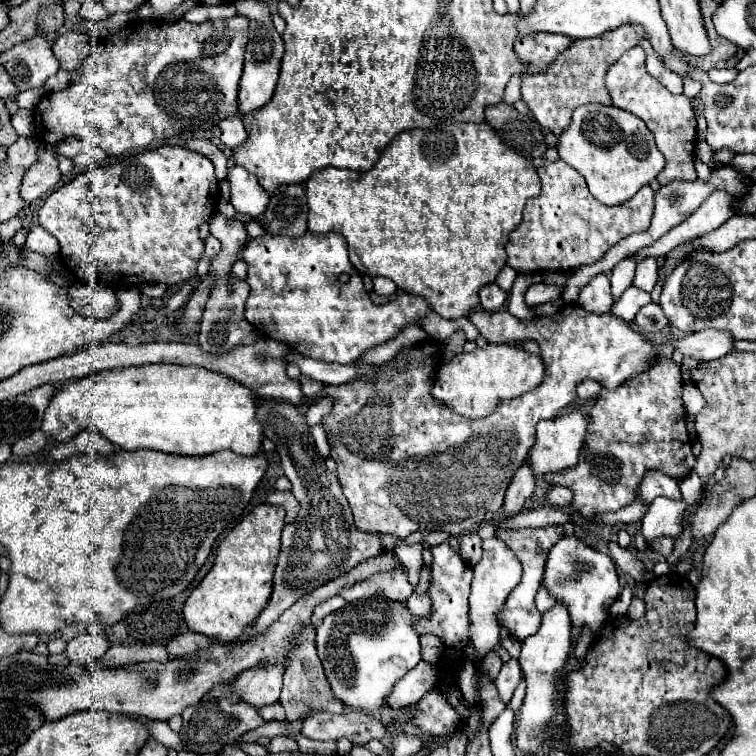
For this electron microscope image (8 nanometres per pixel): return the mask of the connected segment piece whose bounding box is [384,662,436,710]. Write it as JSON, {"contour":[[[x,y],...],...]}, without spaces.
{"contour":[[[418,662],[418,666],[414,666],[404,678],[400,678],[392,692],[386,698],[386,706],[388,708],[406,708],[416,704],[416,700],[420,700],[428,690],[432,690],[432,686],[436,684],[434,678],[434,666],[430,666],[428,662]]]}

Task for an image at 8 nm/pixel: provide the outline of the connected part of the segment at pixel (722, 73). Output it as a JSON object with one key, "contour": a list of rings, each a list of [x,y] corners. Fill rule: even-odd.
{"contour":[[[735,68],[732,69],[711,69],[708,71],[709,78],[718,84],[723,82],[730,82],[736,78],[738,71]]]}

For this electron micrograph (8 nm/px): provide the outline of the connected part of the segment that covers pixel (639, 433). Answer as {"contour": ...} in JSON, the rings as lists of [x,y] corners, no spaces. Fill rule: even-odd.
{"contour":[[[670,358],[654,360],[646,372],[622,382],[618,388],[614,390],[602,388],[598,402],[590,412],[590,430],[584,442],[584,450],[580,452],[578,464],[560,472],[544,474],[544,480],[548,484],[560,484],[570,488],[574,494],[574,500],[570,504],[572,512],[578,514],[588,526],[604,528],[606,524],[598,524],[596,516],[604,512],[616,512],[634,502],[638,498],[638,486],[646,476],[646,472],[660,470],[674,480],[682,480],[692,472],[696,458],[692,454],[692,444],[688,444],[690,436],[686,432],[684,414],[686,410],[682,406],[680,366],[674,364]]]}

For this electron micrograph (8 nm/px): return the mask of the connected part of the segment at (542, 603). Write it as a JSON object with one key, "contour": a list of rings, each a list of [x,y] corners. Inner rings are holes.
{"contour":[[[540,586],[538,594],[536,594],[536,608],[538,608],[540,614],[544,614],[544,610],[546,610],[546,612],[550,610],[550,606],[554,606],[554,600],[550,600],[550,594],[544,592],[544,588]]]}

